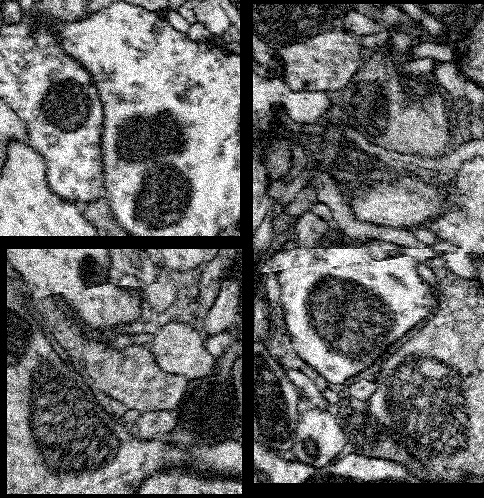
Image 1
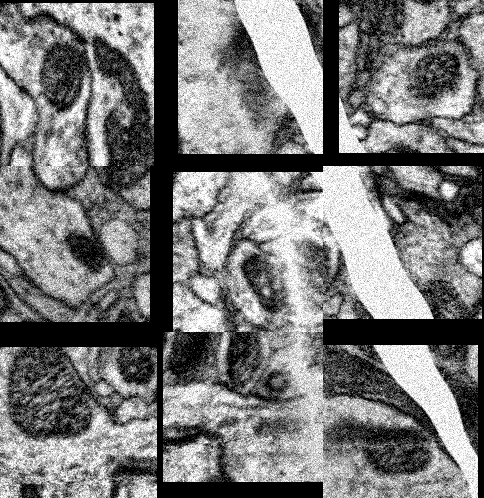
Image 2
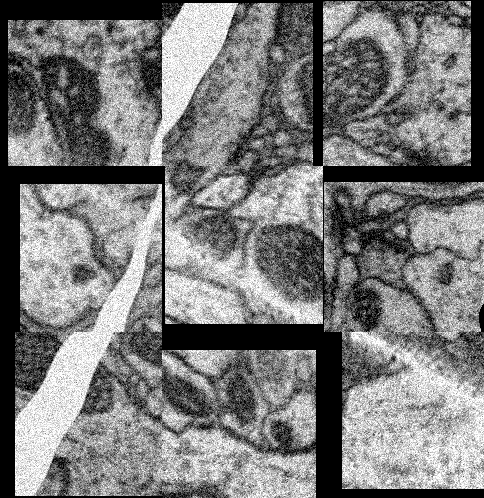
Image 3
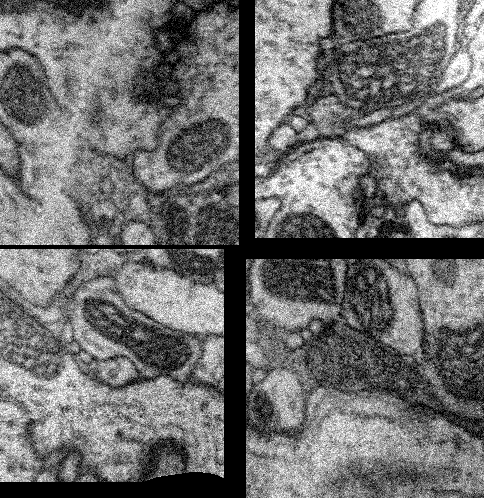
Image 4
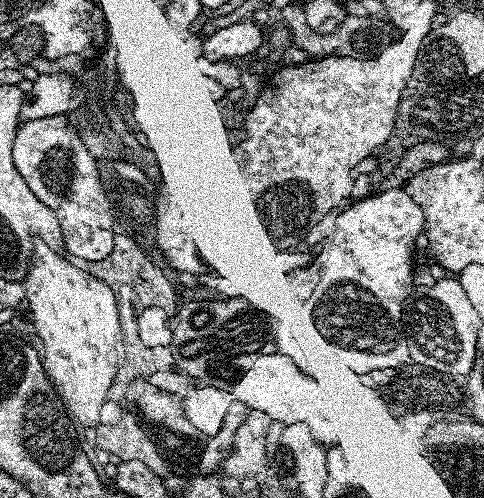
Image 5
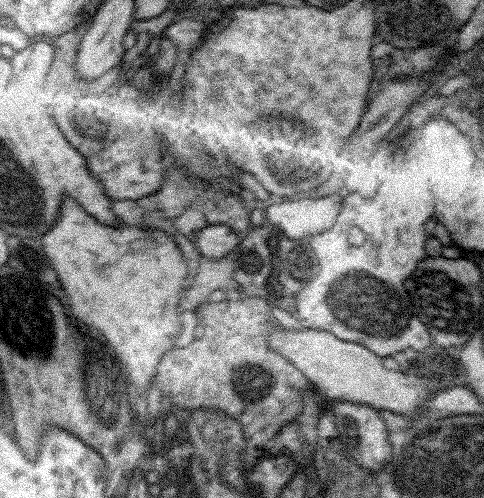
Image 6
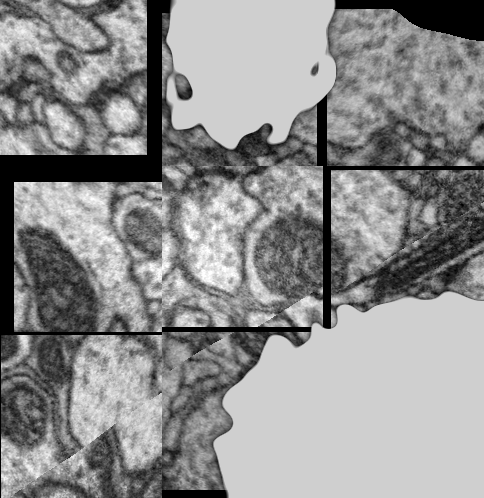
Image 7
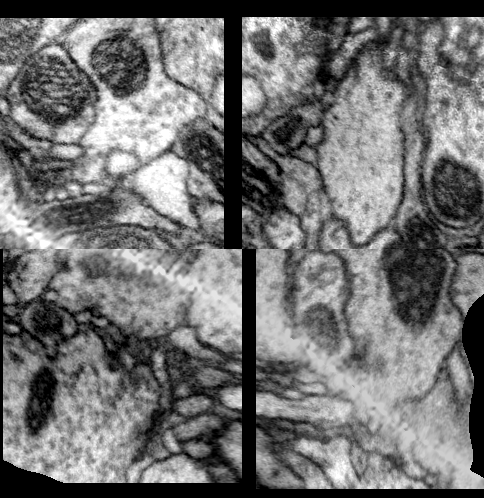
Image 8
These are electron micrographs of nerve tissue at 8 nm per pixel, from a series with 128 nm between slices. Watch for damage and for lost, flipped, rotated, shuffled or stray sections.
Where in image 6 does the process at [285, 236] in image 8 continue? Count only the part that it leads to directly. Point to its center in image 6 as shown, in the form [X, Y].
[216, 241]

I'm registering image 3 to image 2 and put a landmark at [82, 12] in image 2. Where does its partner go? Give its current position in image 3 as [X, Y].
[29, 36]

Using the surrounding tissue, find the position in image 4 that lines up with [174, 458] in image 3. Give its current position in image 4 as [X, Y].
[147, 395]

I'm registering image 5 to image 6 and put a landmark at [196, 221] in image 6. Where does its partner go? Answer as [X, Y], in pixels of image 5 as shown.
[134, 295]

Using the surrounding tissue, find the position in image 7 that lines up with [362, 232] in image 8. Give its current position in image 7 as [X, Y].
[106, 350]

